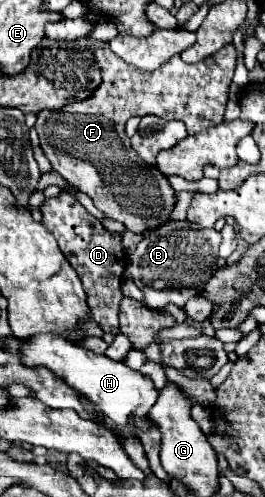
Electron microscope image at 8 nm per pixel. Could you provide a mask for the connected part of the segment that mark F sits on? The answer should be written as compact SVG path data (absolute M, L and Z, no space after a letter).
M226 45L222 51L194 65L184 63L176 55L156 71L136 69L118 59L108 47L96 49L94 55L102 69L102 85L94 95L86 101L70 103L62 111L40 111L34 127L40 137L40 147L56 173L92 197L94 205L106 217L124 223L132 233L144 235L170 221L176 195L158 169L146 167L130 151L124 125L132 115L144 117L144 109L166 109L166 119L182 121L190 135L222 123L236 67L236 49L234 45Z

